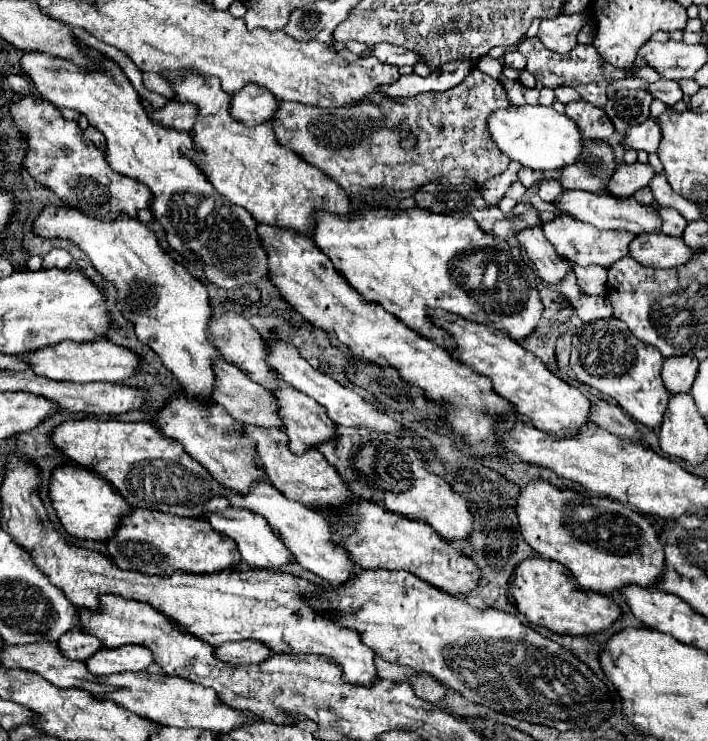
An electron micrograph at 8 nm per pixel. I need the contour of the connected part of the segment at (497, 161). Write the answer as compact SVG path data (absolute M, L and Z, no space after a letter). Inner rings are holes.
M472 70L462 84L446 92L426 92L406 100L378 94L374 96L374 100L370 100L370 104L364 104L362 108L334 108L334 112L326 112L326 108L280 102L270 124L280 146L290 148L302 160L320 168L348 194L356 194L362 188L386 188L402 192L424 186L428 182L440 182L450 186L466 184L480 190L484 182L502 174L510 164L510 158L502 156L502 152L494 148L490 136L486 136L486 116L490 116L494 108L508 106L510 100L506 100L506 94L502 94L502 84L498 84L498 80L490 78L488 74L482 74L480 70ZM406 128L418 128L418 148L410 152L398 148L398 140L402 140L402 132L406 132Z

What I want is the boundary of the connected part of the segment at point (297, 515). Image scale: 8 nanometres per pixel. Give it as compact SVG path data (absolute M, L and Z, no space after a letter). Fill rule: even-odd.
M256 480L246 494L224 488L222 496L228 498L232 508L244 508L244 510L250 510L250 512L266 518L270 528L278 534L278 538L284 542L284 546L292 552L296 562L300 562L302 568L314 572L322 580L326 580L330 584L342 584L346 578L350 578L354 574L354 570L356 570L354 562L338 546L330 544L330 524L326 524L326 518L322 514L310 510L304 504L288 500L270 482Z

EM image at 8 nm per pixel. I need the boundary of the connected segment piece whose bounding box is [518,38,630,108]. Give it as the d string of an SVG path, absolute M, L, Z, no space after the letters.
M524 38L518 44L518 52L522 52L528 60L526 70L532 72L536 76L536 80L546 86L546 88L558 88L558 86L570 86L574 88L582 100L602 108L606 104L606 88L612 80L624 80L630 72L618 72L618 68L610 68L610 64L606 64L598 52L594 52L592 44L578 44L578 48L574 48L574 52L568 52L566 56L558 56L556 52L550 52L548 48L544 48L544 44L538 38Z

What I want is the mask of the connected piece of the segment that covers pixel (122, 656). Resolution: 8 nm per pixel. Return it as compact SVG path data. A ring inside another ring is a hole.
M130 644L126 648L100 648L86 660L86 668L94 676L102 676L128 670L146 670L152 662L154 660L146 648Z

